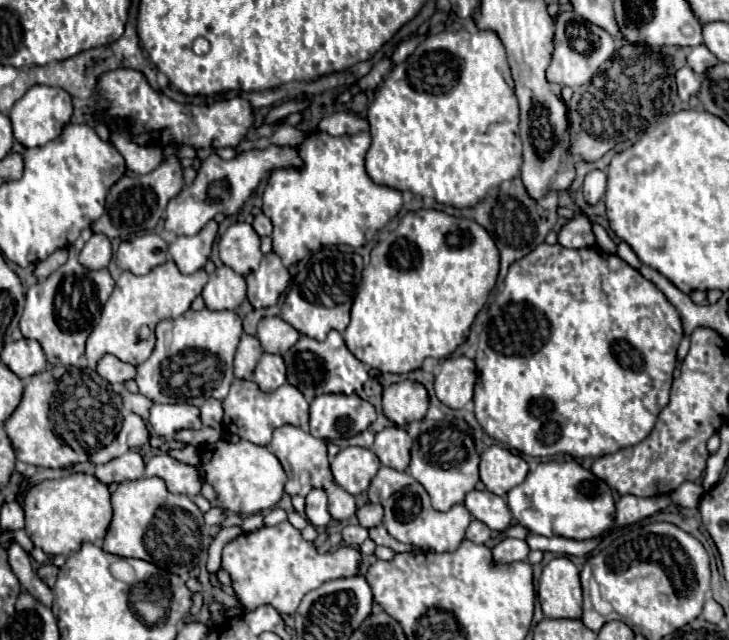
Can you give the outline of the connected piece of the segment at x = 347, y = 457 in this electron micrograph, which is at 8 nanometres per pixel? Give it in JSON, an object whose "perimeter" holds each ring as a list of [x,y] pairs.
{"perimeter":[[[346,447],[342,449],[332,465],[334,481],[352,495],[368,489],[376,471],[380,469],[380,459],[366,447]]]}

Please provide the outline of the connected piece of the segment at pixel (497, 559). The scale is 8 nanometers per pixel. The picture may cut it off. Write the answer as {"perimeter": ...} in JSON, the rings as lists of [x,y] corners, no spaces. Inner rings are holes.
{"perimeter":[[[504,539],[492,549],[492,559],[494,563],[516,563],[516,561],[526,561],[530,553],[530,547],[522,539]]]}

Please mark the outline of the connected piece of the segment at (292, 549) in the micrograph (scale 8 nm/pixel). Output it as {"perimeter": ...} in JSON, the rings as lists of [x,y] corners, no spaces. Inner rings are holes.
{"perimeter":[[[282,521],[276,527],[262,527],[252,533],[242,533],[224,545],[222,569],[228,571],[232,589],[244,611],[254,611],[260,605],[272,605],[282,615],[294,615],[308,591],[338,577],[356,575],[360,559],[360,551],[352,547],[340,547],[334,553],[322,555],[312,541],[302,539],[302,533],[290,521]]]}

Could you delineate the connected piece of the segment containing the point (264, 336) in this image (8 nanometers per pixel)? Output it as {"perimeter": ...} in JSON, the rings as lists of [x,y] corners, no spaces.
{"perimeter":[[[262,317],[256,337],[266,353],[284,355],[298,341],[300,333],[280,317]]]}

